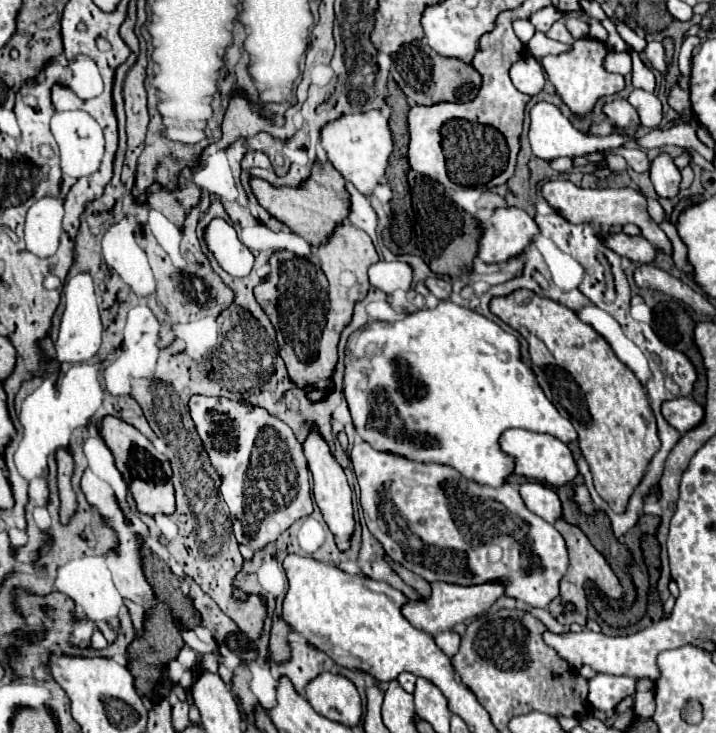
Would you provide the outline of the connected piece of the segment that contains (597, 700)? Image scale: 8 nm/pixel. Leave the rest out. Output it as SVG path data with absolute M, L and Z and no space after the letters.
M598 673L590 679L588 701L594 709L612 711L624 697L636 693L636 677L612 677Z

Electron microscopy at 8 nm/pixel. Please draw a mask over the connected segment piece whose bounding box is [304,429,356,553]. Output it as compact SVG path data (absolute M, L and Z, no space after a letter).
M312 429L310 435L308 435L308 439L304 441L304 455L306 455L308 467L310 467L312 475L314 475L314 501L318 505L318 509L320 509L326 525L334 533L338 549L344 553L344 551L350 549L350 537L354 535L354 529L356 529L354 505L352 505L352 489L350 489L350 485L346 481L346 475L344 475L342 467L332 457L328 445L324 443L324 439L318 435L316 429Z

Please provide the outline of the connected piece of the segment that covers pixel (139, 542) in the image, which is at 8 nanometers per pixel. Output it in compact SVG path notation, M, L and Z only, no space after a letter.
M90 469L84 471L82 491L84 491L88 503L90 503L90 505L104 517L104 521L118 533L120 547L114 549L114 551L110 551L110 553L106 555L106 565L108 565L112 577L114 577L116 589L122 593L124 599L130 599L130 601L142 605L144 609L154 607L154 605L158 603L158 601L156 601L156 593L154 593L152 585L148 583L148 579L146 579L146 575L144 575L144 569L142 569L142 553L140 553L142 547L146 545L148 537L150 537L148 525L146 525L144 521L140 521L138 513L134 513L126 501L120 501L120 499L114 495L112 487L110 487L106 481L102 481L100 477L96 477Z

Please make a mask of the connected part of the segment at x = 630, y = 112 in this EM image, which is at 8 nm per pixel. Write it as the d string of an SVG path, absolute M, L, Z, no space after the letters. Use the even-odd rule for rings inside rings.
M614 99L612 103L606 103L604 113L616 125L618 133L636 133L638 125L640 125L636 109L626 99ZM628 121L634 121L634 125Z

